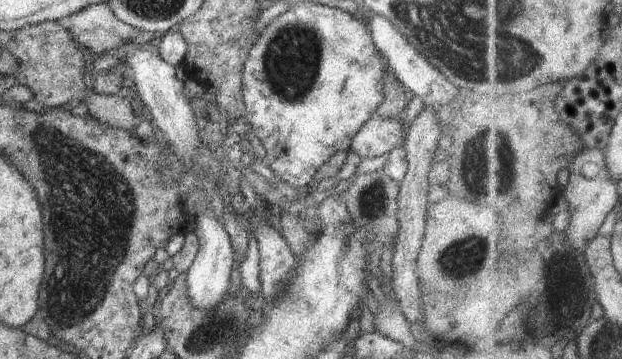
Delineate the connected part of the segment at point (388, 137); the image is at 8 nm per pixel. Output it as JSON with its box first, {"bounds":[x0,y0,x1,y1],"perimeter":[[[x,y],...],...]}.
{"bounds":[349,116,406,159],"perimeter":[[[374,116],[369,119],[355,137],[349,150],[363,159],[377,159],[397,145],[404,145],[406,126],[397,120]]]}

